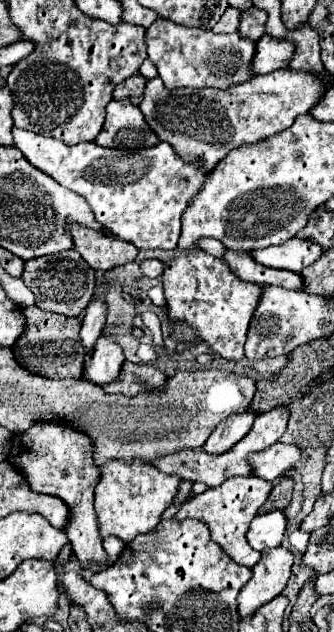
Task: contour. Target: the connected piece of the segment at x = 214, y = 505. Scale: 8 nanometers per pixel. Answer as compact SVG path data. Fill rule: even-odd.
M234 476L216 488L208 488L206 492L188 498L178 508L174 520L186 520L186 518L202 520L206 524L206 528L210 530L212 540L218 542L218 546L226 548L226 554L234 562L252 568L258 562L260 552L254 552L254 548L250 548L250 544L246 540L246 528L258 514L258 508L262 508L262 504L266 502L266 496L270 494L270 490L272 490L272 482L262 480L258 476Z

